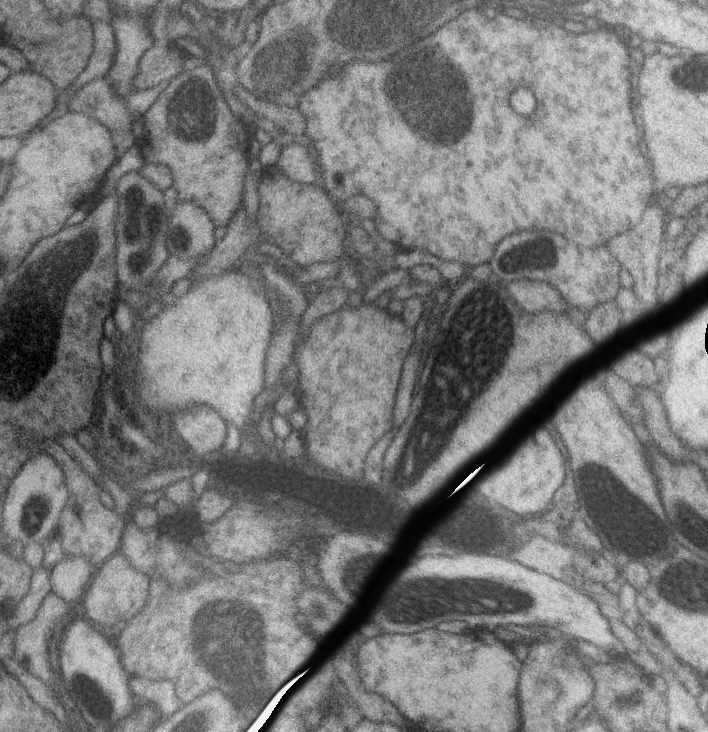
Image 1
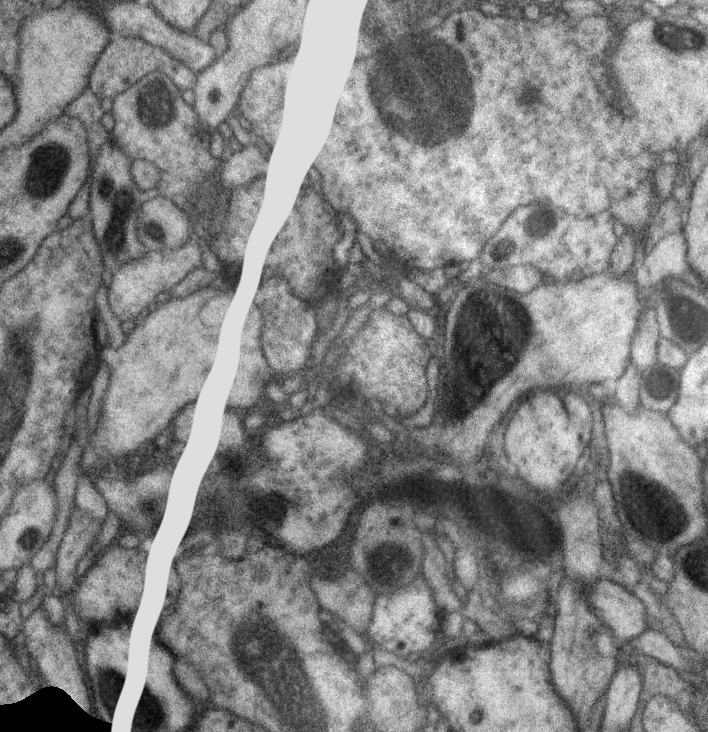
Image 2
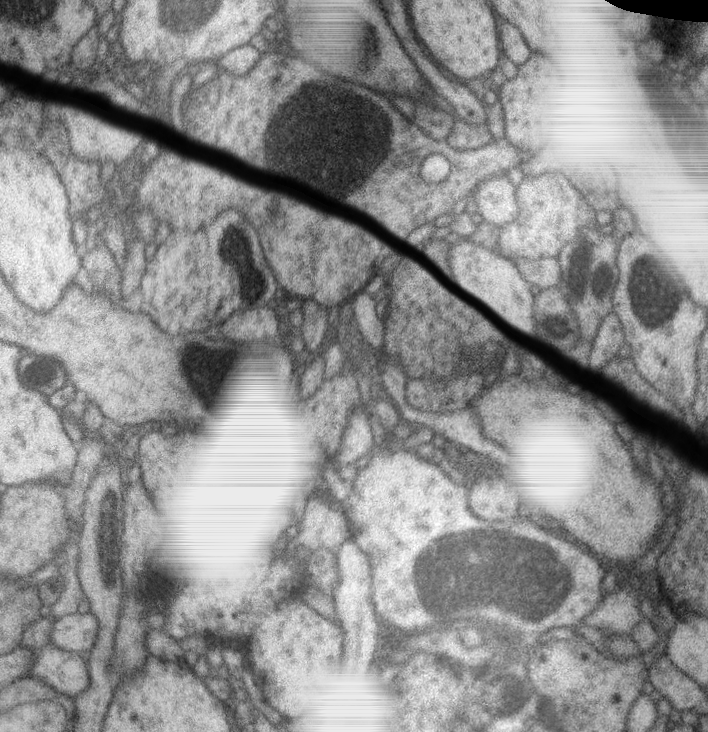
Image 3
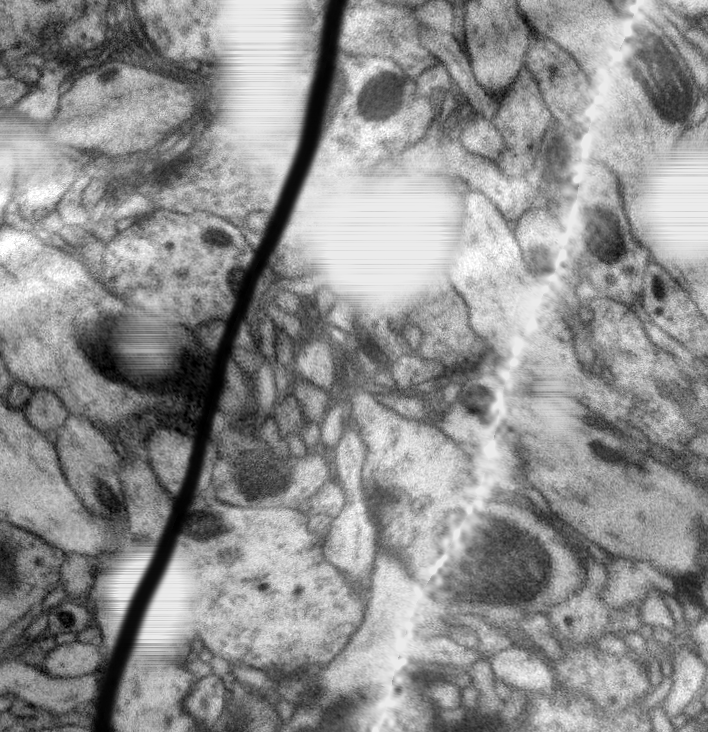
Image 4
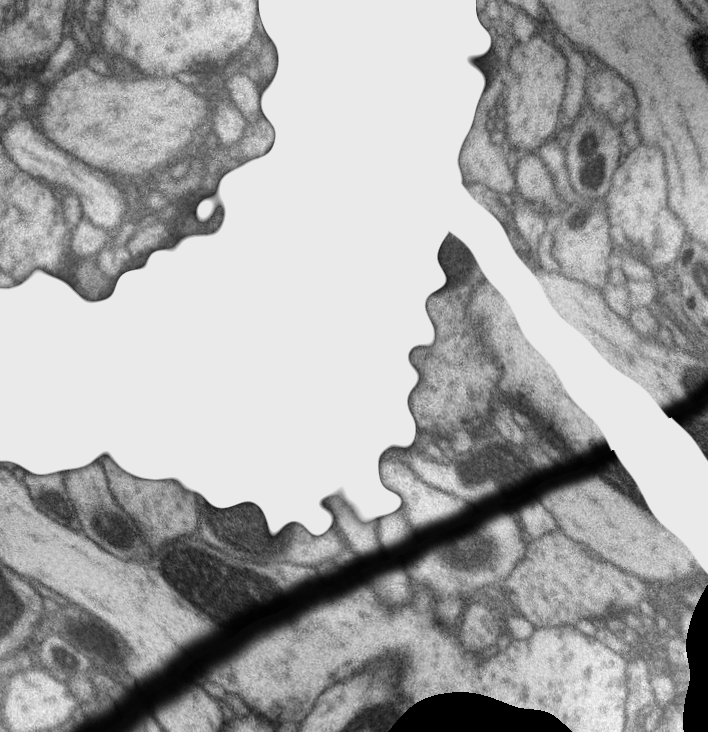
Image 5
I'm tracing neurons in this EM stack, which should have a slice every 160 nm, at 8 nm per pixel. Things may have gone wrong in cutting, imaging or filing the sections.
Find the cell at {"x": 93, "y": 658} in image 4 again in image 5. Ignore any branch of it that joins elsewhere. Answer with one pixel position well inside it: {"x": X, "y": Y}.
{"x": 36, "y": 701}

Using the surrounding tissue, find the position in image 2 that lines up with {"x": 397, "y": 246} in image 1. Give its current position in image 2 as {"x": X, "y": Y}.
{"x": 393, "y": 246}

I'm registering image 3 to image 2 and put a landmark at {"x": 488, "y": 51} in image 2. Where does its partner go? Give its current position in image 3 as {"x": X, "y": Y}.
{"x": 247, "y": 106}

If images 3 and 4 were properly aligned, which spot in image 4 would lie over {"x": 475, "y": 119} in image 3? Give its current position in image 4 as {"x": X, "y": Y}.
{"x": 436, "y": 41}

